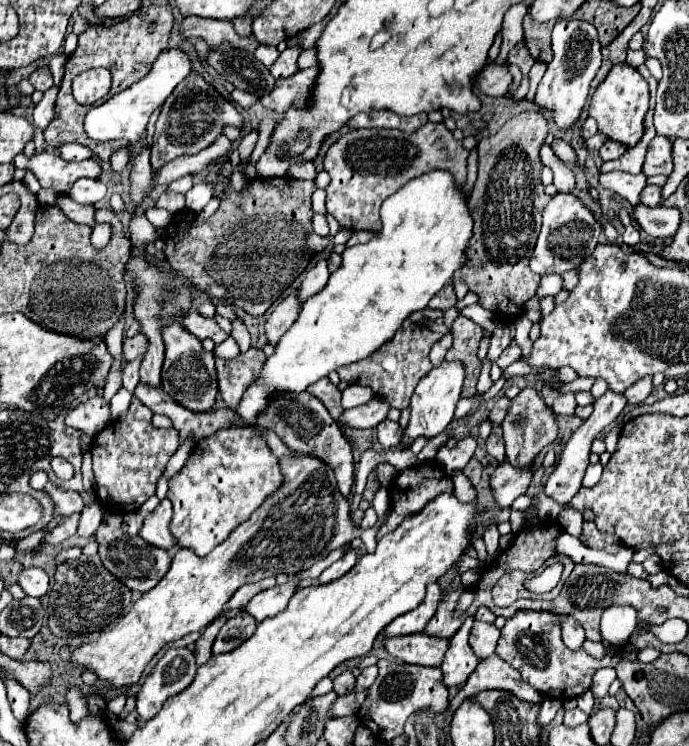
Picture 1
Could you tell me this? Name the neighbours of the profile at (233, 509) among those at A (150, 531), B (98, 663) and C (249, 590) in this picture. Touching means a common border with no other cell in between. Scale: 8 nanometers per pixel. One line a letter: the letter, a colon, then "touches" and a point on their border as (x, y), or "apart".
A: touches (171, 520)
B: touches (242, 521)
C: apart

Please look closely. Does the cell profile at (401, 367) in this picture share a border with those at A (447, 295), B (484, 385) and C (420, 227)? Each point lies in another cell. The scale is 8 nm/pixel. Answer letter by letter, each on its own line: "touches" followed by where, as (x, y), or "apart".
A: apart
B: apart
C: touches (376, 349)

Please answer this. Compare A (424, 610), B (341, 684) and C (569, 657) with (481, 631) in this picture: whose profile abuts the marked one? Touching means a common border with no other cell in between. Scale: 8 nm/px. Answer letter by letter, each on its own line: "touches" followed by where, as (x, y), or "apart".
A: apart
B: apart
C: touches (497, 640)

